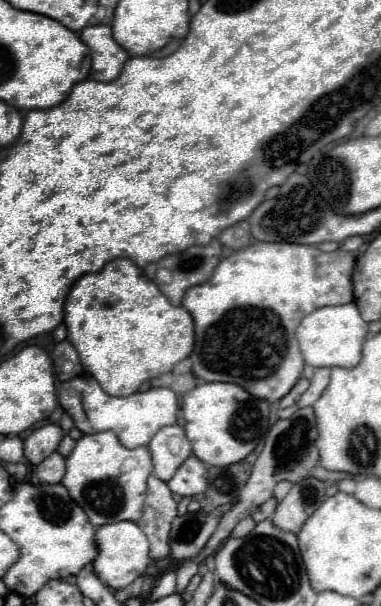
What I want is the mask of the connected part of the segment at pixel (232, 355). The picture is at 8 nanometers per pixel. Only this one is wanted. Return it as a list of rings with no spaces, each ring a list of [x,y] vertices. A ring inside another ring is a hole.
[[[252,243],[222,259],[208,283],[190,287],[182,307],[190,311],[196,325],[196,347],[190,355],[192,371],[204,381],[230,381],[242,385],[250,395],[270,403],[280,401],[302,377],[304,359],[294,339],[294,331],[304,315],[326,307],[354,301],[352,295],[354,255],[342,249],[324,253],[314,245],[296,243]]]

